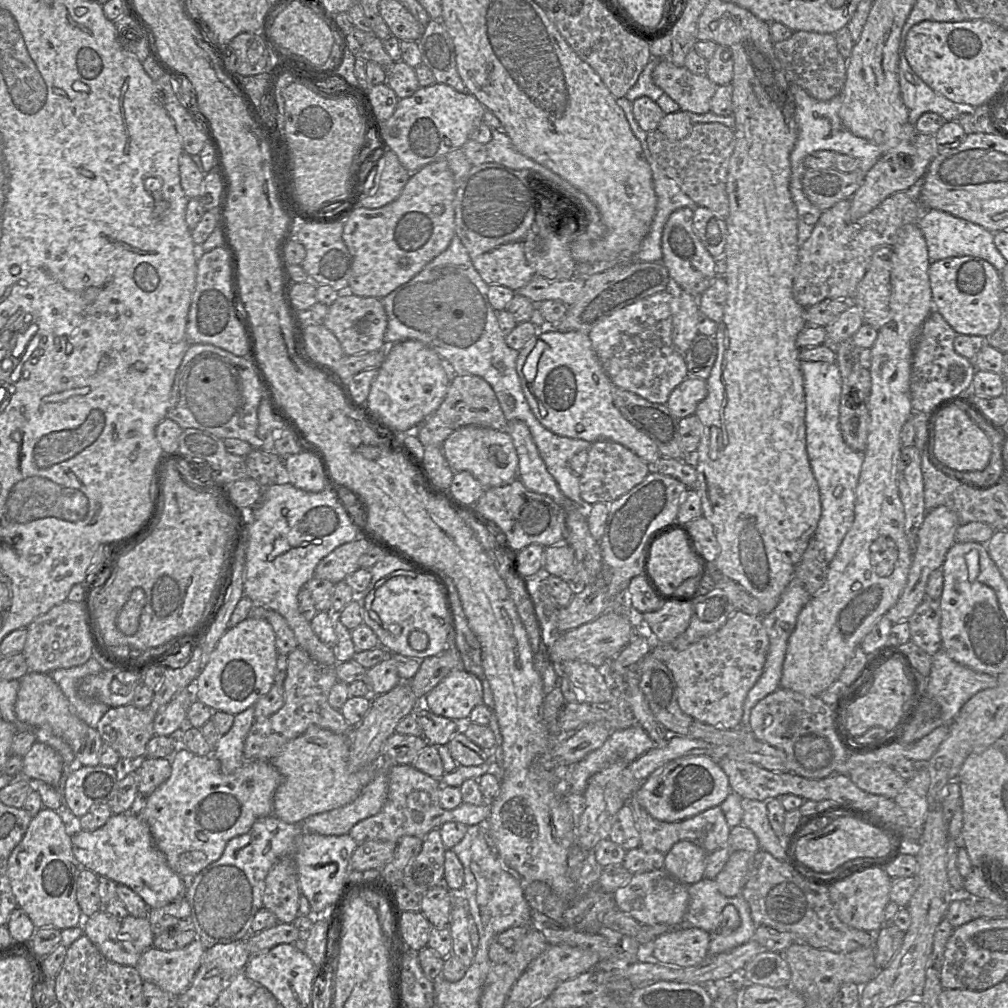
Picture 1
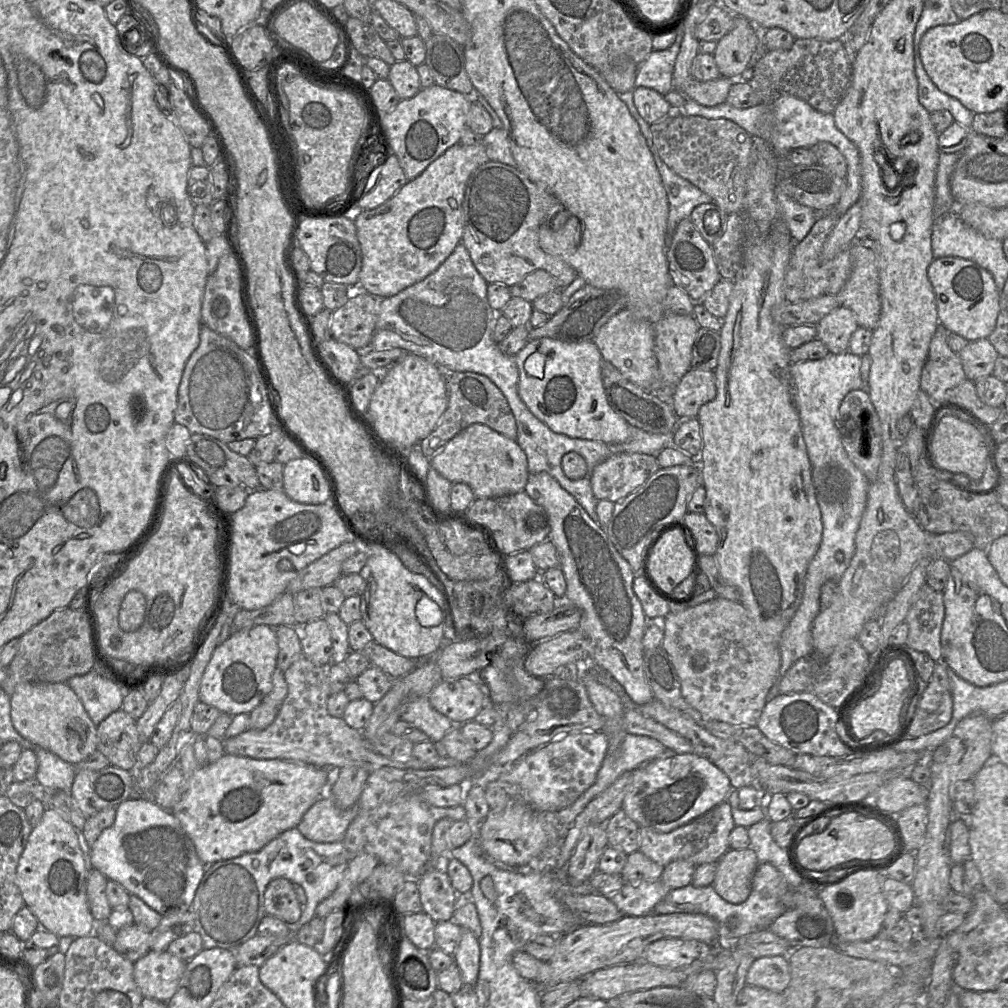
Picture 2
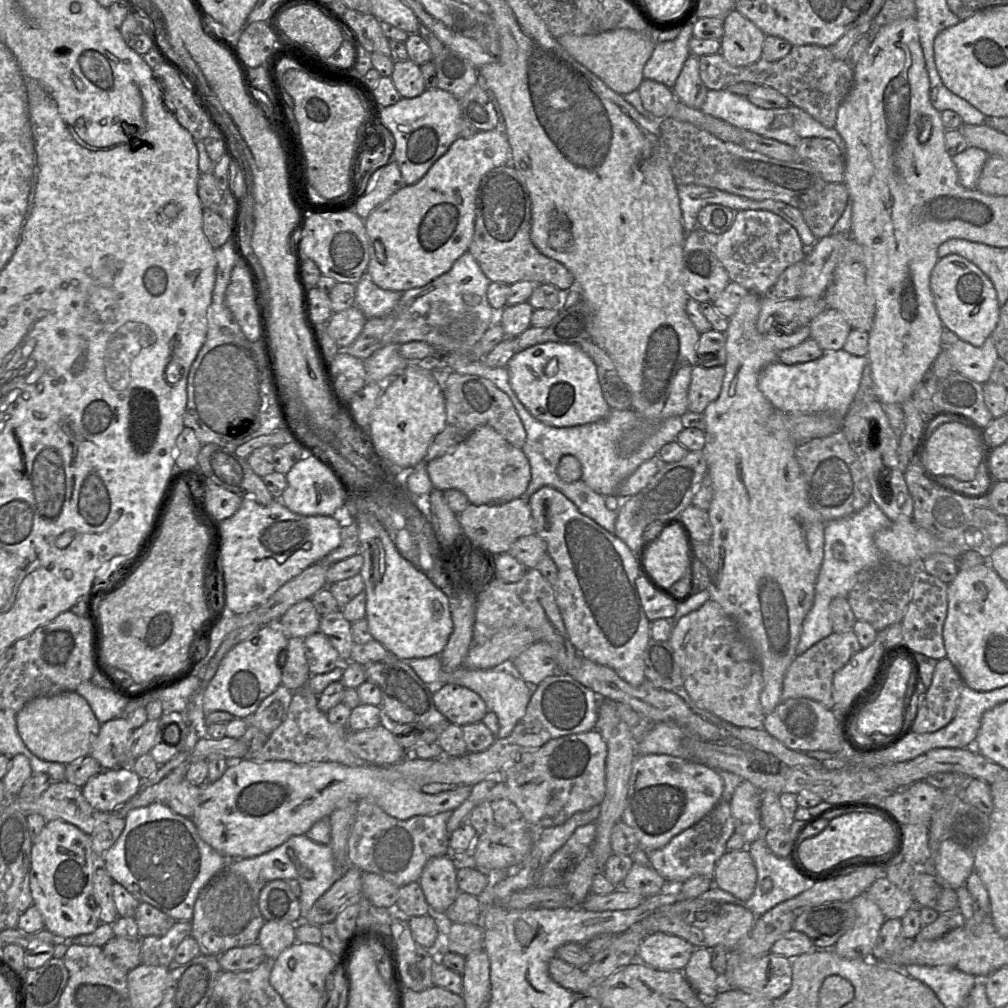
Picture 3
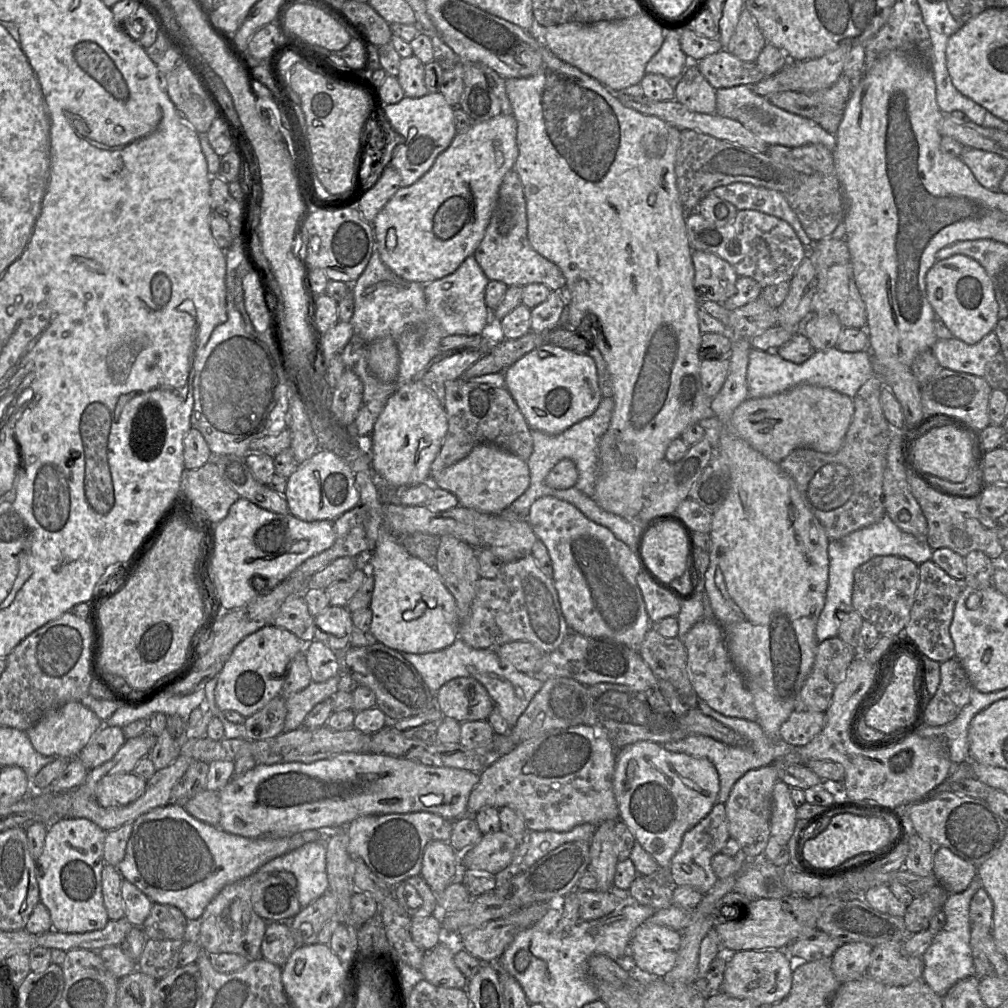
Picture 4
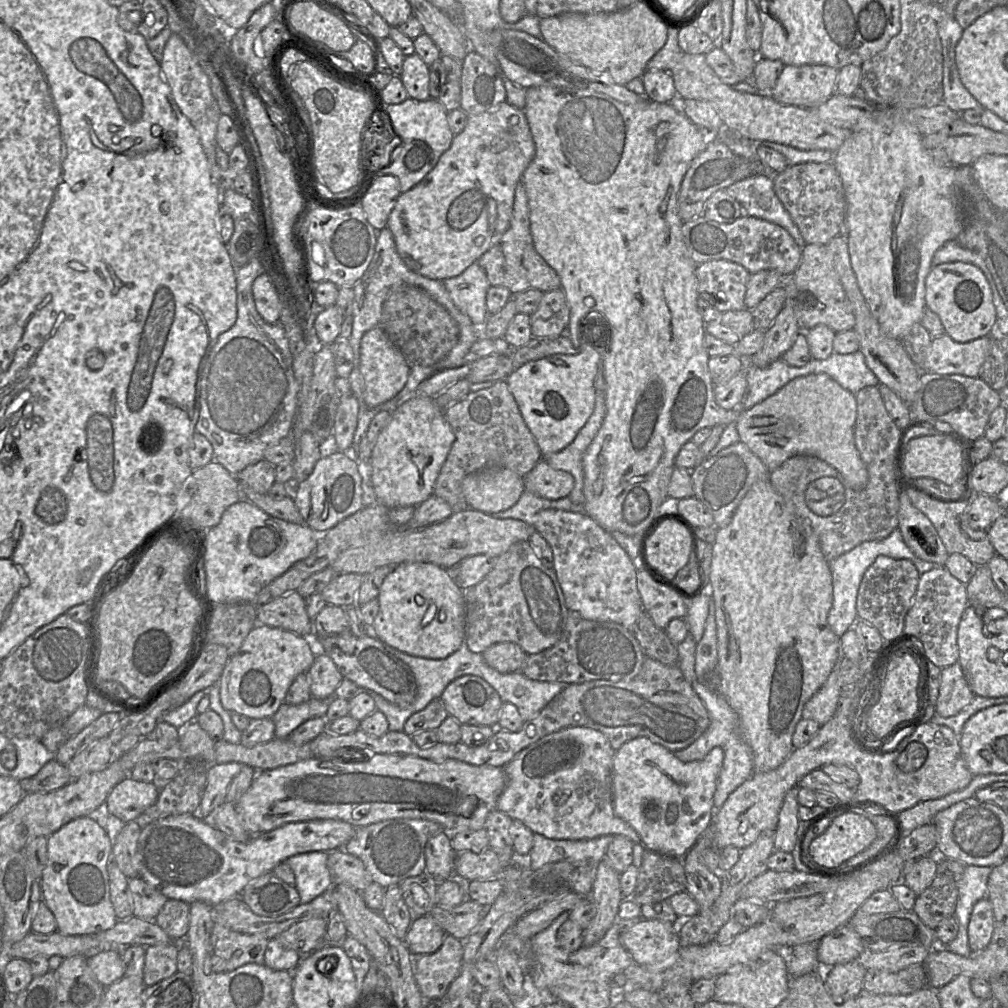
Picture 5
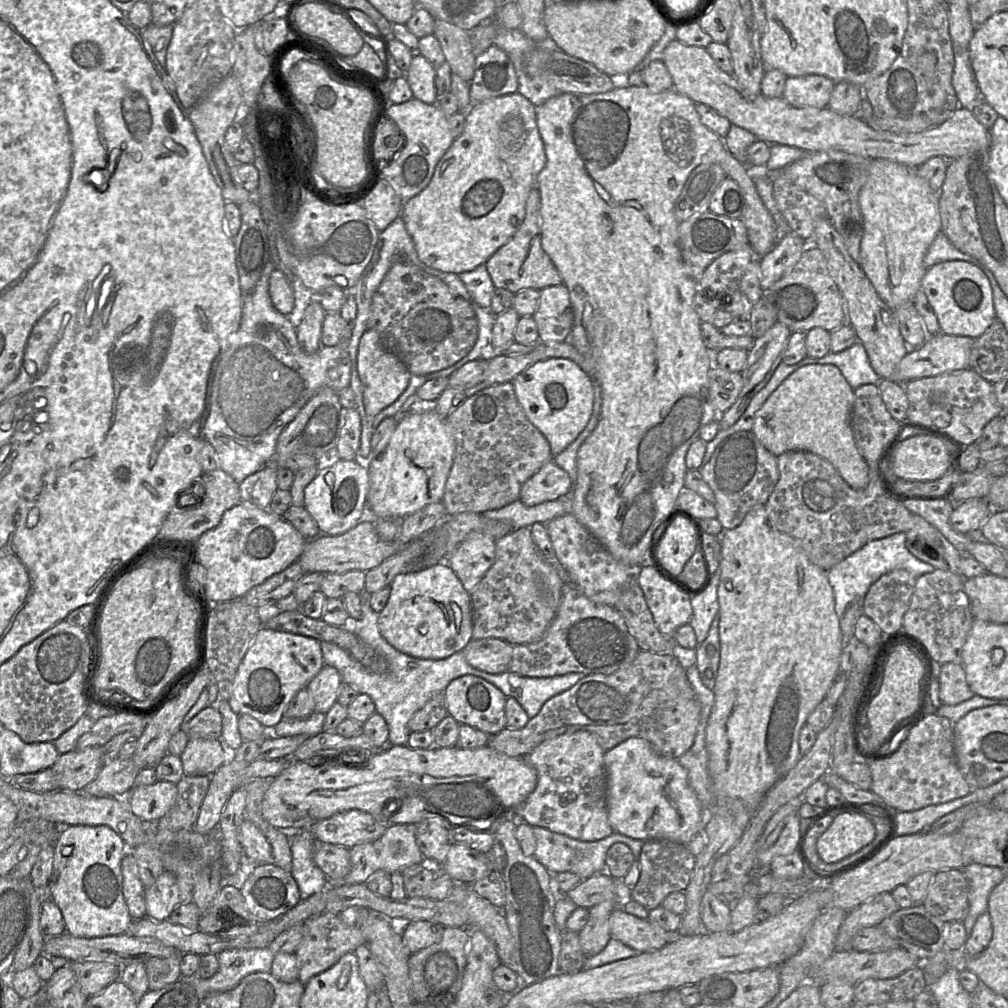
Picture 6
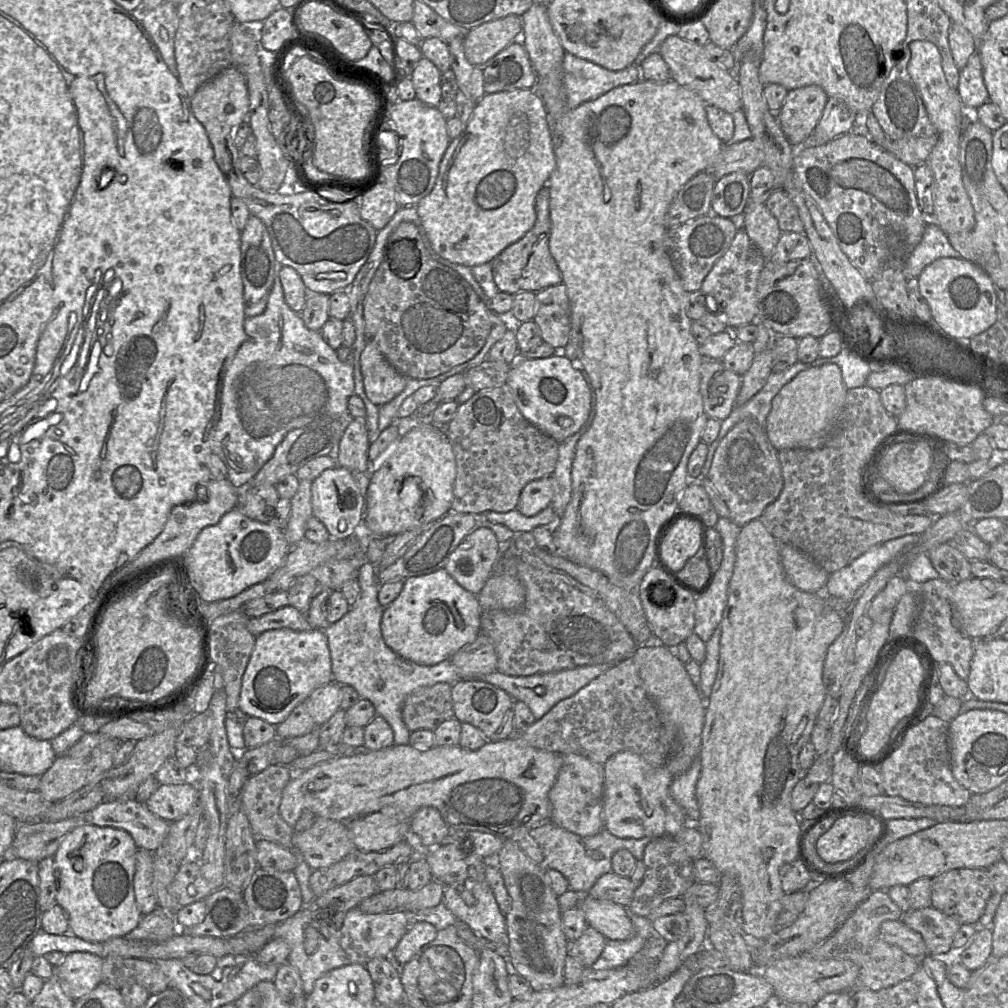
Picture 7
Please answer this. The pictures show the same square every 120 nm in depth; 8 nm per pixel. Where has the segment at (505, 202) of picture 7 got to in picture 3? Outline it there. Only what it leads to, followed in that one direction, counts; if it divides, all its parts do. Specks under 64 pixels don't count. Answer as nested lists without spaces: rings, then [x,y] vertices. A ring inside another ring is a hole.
[[[503,130],[479,131],[471,138],[459,137],[452,143],[448,151],[432,165],[432,167],[420,181],[413,185],[405,185],[384,203],[375,208],[372,213],[364,220],[367,236],[369,239],[370,254],[366,274],[378,287],[384,290],[405,292],[414,288],[423,287],[442,274],[448,272],[455,261],[465,252],[469,251],[469,246],[474,235],[476,195],[482,178],[491,170],[510,163],[511,147]]]

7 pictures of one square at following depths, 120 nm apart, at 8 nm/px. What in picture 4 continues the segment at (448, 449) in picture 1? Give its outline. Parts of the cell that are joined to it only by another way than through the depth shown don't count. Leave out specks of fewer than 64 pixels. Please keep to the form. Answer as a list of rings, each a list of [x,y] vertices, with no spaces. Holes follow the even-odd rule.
[[[493,443],[475,446],[470,454],[432,477],[435,486],[453,493],[461,506],[485,514],[500,514],[520,497],[530,484],[526,461]]]

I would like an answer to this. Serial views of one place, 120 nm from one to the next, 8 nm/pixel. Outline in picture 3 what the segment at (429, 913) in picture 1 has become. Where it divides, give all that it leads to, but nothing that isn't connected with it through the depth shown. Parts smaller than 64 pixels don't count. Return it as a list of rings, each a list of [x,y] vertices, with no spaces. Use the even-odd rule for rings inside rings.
[[[448,855],[427,861],[418,882],[431,911],[445,913],[454,903],[460,892],[456,875],[457,867]]]

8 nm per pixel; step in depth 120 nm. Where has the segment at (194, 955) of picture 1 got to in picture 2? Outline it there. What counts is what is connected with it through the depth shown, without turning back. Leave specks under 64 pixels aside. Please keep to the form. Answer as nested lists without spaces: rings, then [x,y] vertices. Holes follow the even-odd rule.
[[[152,950],[138,959],[133,977],[142,996],[167,1003],[178,989],[186,962],[167,951]]]

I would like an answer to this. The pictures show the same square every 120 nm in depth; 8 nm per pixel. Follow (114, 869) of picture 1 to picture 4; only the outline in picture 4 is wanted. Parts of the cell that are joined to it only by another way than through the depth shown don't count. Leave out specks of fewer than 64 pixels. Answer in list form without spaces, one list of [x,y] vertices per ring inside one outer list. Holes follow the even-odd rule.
[[[170,803],[140,815],[134,820],[132,827],[125,857],[117,866],[119,873],[153,903],[175,906],[182,911],[188,921],[198,920],[206,906],[225,886],[253,874],[272,859],[308,842],[320,841],[324,836],[321,831],[307,830],[282,838],[271,836],[246,838],[204,823],[190,815],[183,806]]]

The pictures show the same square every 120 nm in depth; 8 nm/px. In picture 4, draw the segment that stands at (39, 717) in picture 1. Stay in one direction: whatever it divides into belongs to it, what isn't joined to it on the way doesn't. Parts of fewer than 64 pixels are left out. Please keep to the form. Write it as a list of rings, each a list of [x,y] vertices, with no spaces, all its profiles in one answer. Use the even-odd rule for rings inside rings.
[[[71,701],[46,713],[26,733],[34,749],[44,756],[77,758],[92,736],[103,726],[103,721],[80,701]]]

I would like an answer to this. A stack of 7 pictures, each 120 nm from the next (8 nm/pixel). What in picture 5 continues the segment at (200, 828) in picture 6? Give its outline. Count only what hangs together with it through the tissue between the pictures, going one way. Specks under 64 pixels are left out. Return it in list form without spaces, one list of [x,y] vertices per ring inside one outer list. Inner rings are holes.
[[[237,762],[209,764],[207,784],[197,813],[200,818],[205,819],[226,801],[228,788],[243,766],[246,765]]]

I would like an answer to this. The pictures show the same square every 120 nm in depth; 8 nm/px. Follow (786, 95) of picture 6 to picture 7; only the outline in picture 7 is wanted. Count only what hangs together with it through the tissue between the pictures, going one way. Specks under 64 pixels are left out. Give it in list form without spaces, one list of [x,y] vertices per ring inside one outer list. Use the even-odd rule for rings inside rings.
[[[818,85],[788,91],[777,118],[783,133],[795,148],[807,145],[807,139],[819,122],[828,99]]]

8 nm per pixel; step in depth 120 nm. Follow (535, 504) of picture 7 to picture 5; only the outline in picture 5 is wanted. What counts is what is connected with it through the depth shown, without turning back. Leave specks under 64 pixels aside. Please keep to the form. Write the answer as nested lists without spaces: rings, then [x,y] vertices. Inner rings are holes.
[[[542,457],[524,477],[525,490],[547,499],[568,496],[575,485],[573,475],[562,469],[554,469]]]

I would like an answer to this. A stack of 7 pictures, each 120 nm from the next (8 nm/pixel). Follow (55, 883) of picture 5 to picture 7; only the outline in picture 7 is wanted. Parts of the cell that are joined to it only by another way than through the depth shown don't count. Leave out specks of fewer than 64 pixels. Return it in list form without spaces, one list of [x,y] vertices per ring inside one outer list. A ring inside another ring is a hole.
[[[85,824],[69,832],[61,841],[53,859],[58,870],[56,903],[65,911],[69,933],[90,942],[103,943],[114,937],[124,937],[138,925],[143,916],[137,906],[133,876],[138,850],[132,836],[121,829]]]

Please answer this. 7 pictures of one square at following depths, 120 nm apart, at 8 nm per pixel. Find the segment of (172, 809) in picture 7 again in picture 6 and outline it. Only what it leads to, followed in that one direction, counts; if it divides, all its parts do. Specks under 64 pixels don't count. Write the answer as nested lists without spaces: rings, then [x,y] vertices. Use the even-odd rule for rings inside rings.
[[[157,781],[148,786],[134,786],[126,796],[133,813],[146,822],[157,822],[174,805],[177,786]]]

